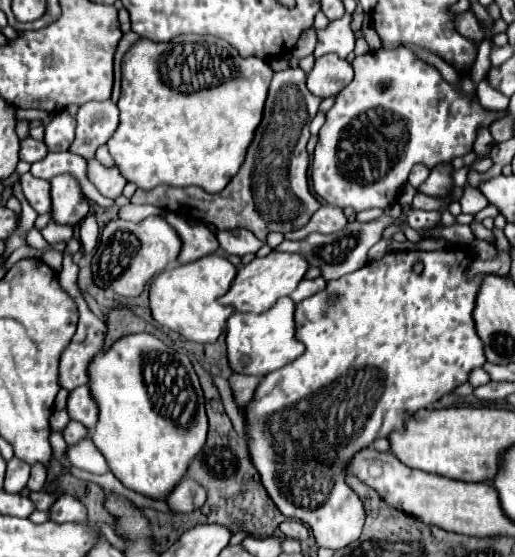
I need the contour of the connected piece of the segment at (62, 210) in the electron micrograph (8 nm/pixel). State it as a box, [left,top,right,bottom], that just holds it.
[51,174,91,224]

